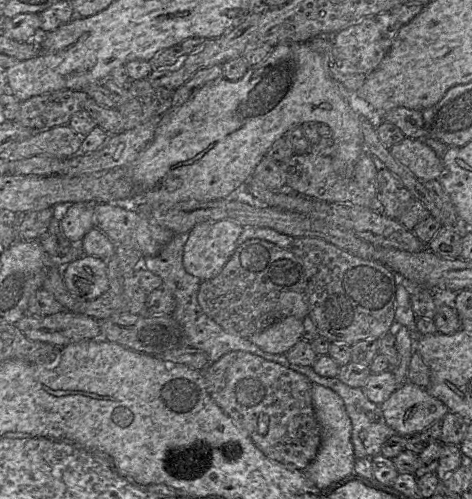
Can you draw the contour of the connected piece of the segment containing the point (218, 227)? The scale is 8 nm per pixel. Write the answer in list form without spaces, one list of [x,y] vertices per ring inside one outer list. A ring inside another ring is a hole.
[[[230,220],[205,221],[189,233],[183,266],[201,282],[217,276],[233,256],[244,226]]]

